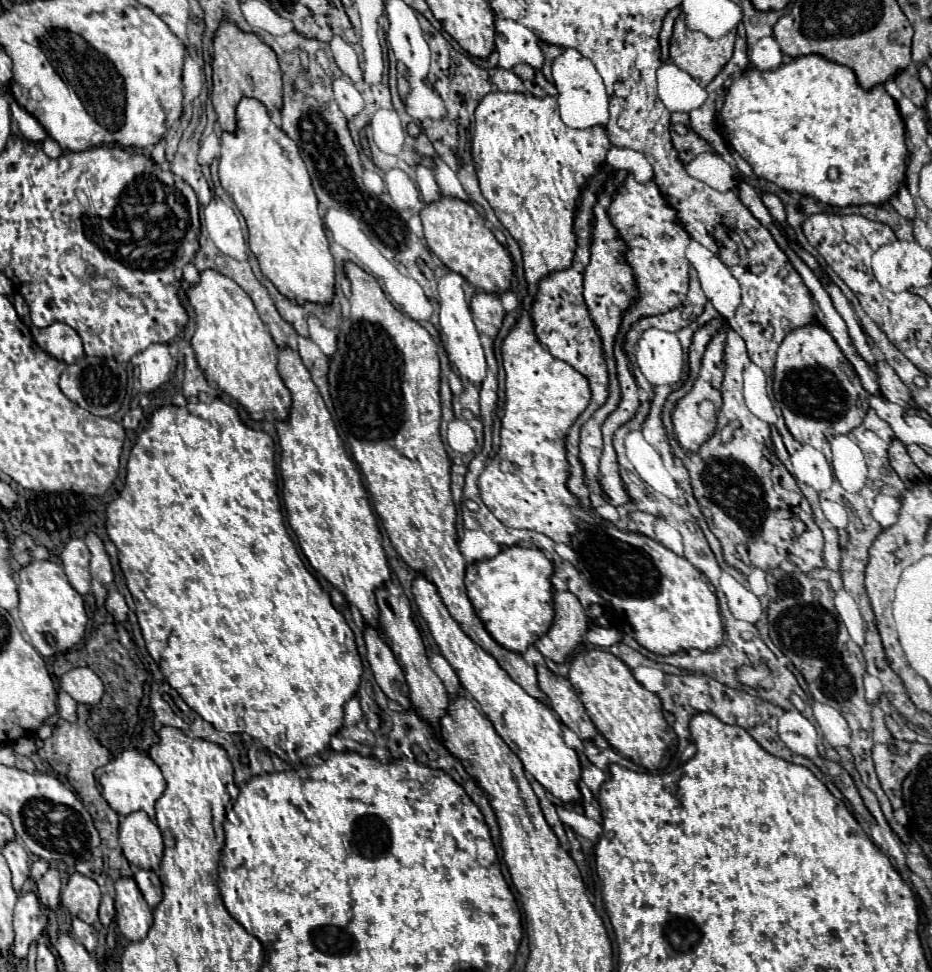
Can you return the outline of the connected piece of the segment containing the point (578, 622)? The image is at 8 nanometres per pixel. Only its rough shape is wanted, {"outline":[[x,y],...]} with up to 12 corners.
{"outline":[[555,591],[551,629],[535,647],[563,663],[589,631],[571,591]]}

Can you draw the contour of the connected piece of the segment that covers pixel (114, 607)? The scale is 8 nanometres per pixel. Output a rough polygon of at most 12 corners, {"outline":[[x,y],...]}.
{"outline":[[109,593],[105,609],[117,623],[127,621],[127,607],[123,595]]}

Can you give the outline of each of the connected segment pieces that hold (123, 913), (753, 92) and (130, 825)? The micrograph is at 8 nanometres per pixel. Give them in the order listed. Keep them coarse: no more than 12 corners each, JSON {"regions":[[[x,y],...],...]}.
{"regions":[[[137,883],[115,887],[119,931],[131,943],[145,939],[153,915]],[[803,55],[727,89],[729,145],[777,187],[883,205],[905,125]],[[145,811],[121,821],[119,847],[131,865],[159,869],[163,837]]]}

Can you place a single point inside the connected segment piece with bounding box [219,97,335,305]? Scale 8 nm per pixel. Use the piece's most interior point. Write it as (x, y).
(260, 167)

